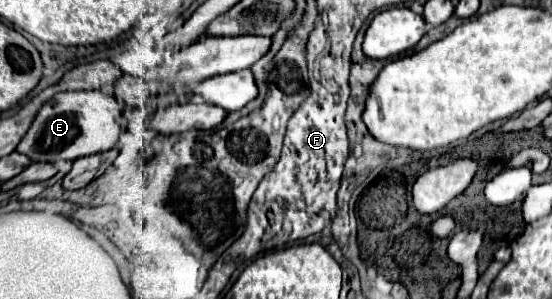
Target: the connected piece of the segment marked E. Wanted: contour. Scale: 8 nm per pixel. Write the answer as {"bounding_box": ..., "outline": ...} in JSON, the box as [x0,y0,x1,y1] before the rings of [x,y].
{"bounding_box":[18,90,126,162],"outline":[[[72,90],[58,92],[36,114],[28,134],[18,144],[18,152],[32,158],[32,162],[56,162],[76,160],[92,156],[104,150],[112,150],[124,132],[122,112],[126,106],[118,106],[108,92],[102,90]]]}

